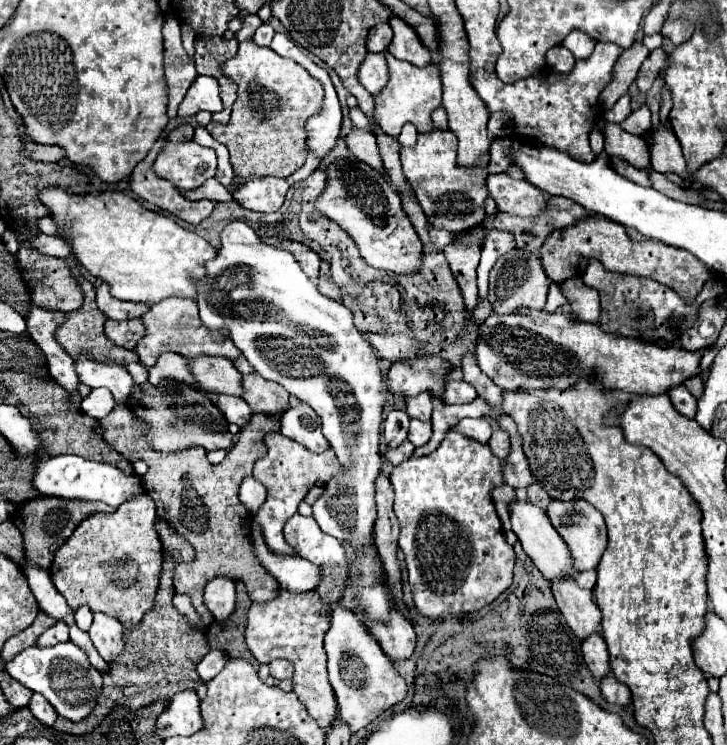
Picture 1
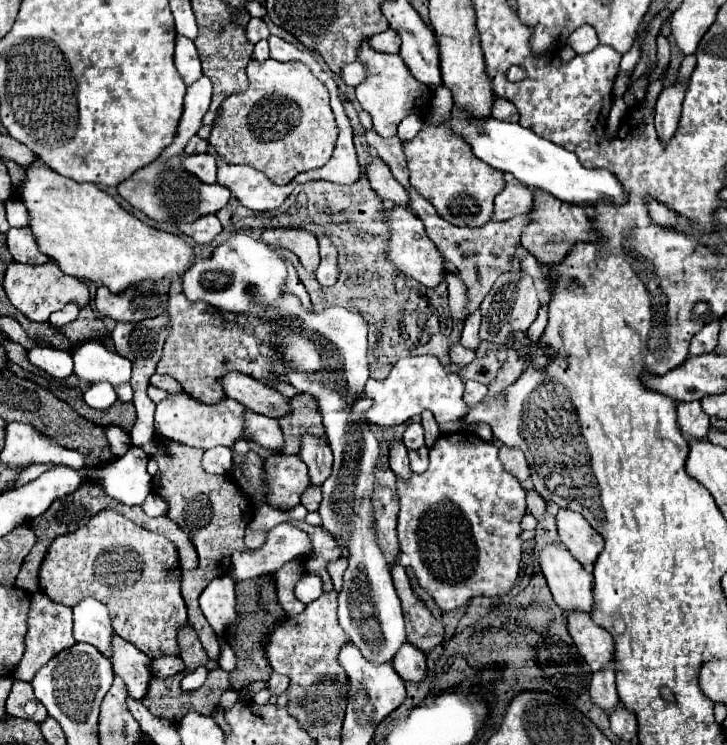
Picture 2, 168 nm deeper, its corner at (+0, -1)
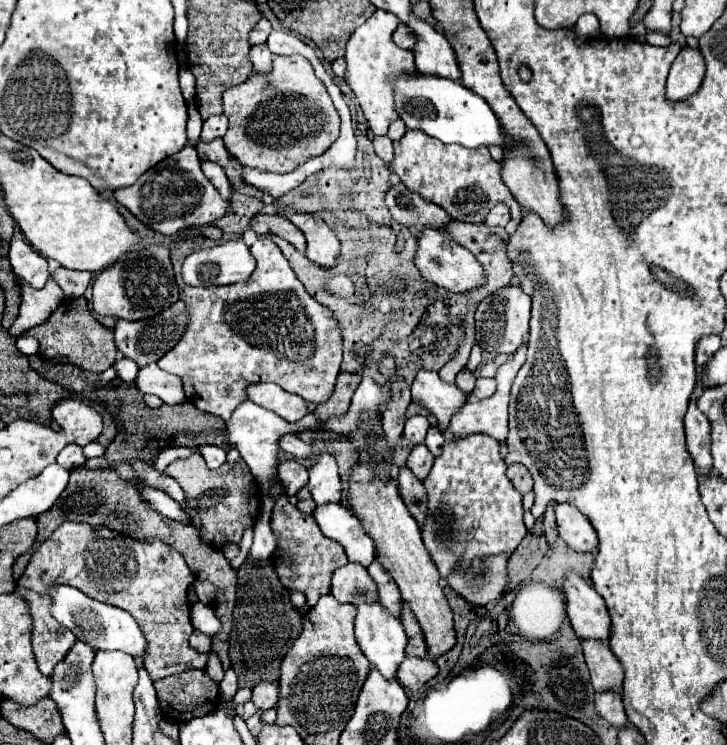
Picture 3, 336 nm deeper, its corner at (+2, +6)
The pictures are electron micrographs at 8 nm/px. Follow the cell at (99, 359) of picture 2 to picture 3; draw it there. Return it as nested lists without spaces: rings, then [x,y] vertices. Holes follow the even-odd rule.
[[[125,357],[123,359],[117,359],[113,363],[113,369],[117,371],[117,377],[121,381],[125,381],[125,383],[133,383],[135,377],[137,377],[137,371],[139,371],[139,367],[131,359],[125,359]]]

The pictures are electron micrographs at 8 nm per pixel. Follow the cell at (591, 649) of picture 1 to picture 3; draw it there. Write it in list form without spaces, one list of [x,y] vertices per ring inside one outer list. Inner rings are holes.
[[[613,691],[595,693],[595,709],[607,723],[615,727],[625,727],[629,723],[623,709],[621,693],[613,693]]]

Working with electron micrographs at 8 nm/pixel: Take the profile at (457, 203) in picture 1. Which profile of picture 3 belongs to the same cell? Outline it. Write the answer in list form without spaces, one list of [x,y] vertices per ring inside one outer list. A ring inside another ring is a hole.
[[[409,129],[395,145],[395,159],[391,169],[409,187],[409,191],[419,193],[423,199],[433,201],[443,207],[451,219],[465,223],[483,223],[487,213],[497,203],[507,203],[517,209],[517,203],[501,181],[501,165],[489,155],[489,149],[465,149],[461,145],[445,145],[419,129]]]

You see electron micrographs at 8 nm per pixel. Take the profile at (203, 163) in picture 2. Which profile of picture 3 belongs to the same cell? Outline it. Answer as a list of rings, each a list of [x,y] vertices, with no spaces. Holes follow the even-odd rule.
[[[201,161],[201,169],[203,169],[205,177],[221,191],[221,195],[225,199],[231,199],[231,183],[229,183],[225,171],[221,169],[221,165],[217,165],[213,161]]]

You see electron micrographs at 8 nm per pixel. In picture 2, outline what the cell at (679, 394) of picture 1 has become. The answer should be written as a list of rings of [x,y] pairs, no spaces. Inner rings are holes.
[[[679,402],[677,414],[679,414],[677,422],[685,438],[691,438],[691,440],[707,438],[709,420],[707,420],[707,414],[701,410],[701,402]]]

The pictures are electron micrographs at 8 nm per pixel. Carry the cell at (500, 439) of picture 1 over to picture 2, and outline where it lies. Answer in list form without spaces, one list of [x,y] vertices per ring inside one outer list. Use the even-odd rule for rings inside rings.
[[[499,444],[499,460],[509,474],[513,474],[521,484],[525,484],[525,480],[529,478],[529,466],[527,466],[525,456],[519,450]]]

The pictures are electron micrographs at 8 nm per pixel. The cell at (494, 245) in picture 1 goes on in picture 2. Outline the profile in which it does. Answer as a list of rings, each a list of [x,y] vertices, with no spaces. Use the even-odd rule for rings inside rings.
[[[475,312],[475,316],[471,316],[465,322],[463,336],[461,336],[461,344],[465,344],[467,348],[471,348],[475,352],[479,348],[479,324],[481,324],[481,316],[479,316],[479,312]]]

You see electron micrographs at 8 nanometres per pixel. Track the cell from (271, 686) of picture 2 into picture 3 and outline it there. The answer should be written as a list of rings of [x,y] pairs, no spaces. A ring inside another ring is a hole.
[[[261,681],[253,689],[251,701],[257,705],[257,709],[265,711],[265,709],[277,705],[277,697],[279,697],[279,685],[277,685],[277,681]]]

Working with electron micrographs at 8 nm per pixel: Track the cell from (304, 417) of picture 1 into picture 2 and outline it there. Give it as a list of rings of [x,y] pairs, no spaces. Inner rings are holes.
[[[305,434],[303,436],[303,448],[301,448],[299,456],[303,458],[303,462],[309,468],[311,484],[313,486],[323,486],[323,482],[331,474],[331,462],[333,462],[333,454],[331,454],[329,444],[319,442],[317,436]]]

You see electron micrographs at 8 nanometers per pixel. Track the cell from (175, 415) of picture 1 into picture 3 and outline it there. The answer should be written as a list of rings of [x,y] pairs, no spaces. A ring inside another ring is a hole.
[[[285,493],[275,497],[271,527],[277,533],[277,545],[279,545],[273,555],[273,565],[275,565],[275,571],[277,571],[283,587],[303,591],[309,607],[313,607],[321,595],[329,593],[333,571],[347,563],[345,551],[341,549],[341,545],[337,541],[333,541],[321,533],[313,515],[303,513],[295,505],[291,505]]]

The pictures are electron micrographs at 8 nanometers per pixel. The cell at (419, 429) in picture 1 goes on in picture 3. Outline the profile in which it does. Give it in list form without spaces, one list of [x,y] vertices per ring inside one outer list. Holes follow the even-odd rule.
[[[413,415],[405,421],[405,431],[403,431],[403,439],[407,443],[423,443],[425,439],[425,433],[427,433],[427,427],[429,427],[429,421],[423,417],[423,415]]]

